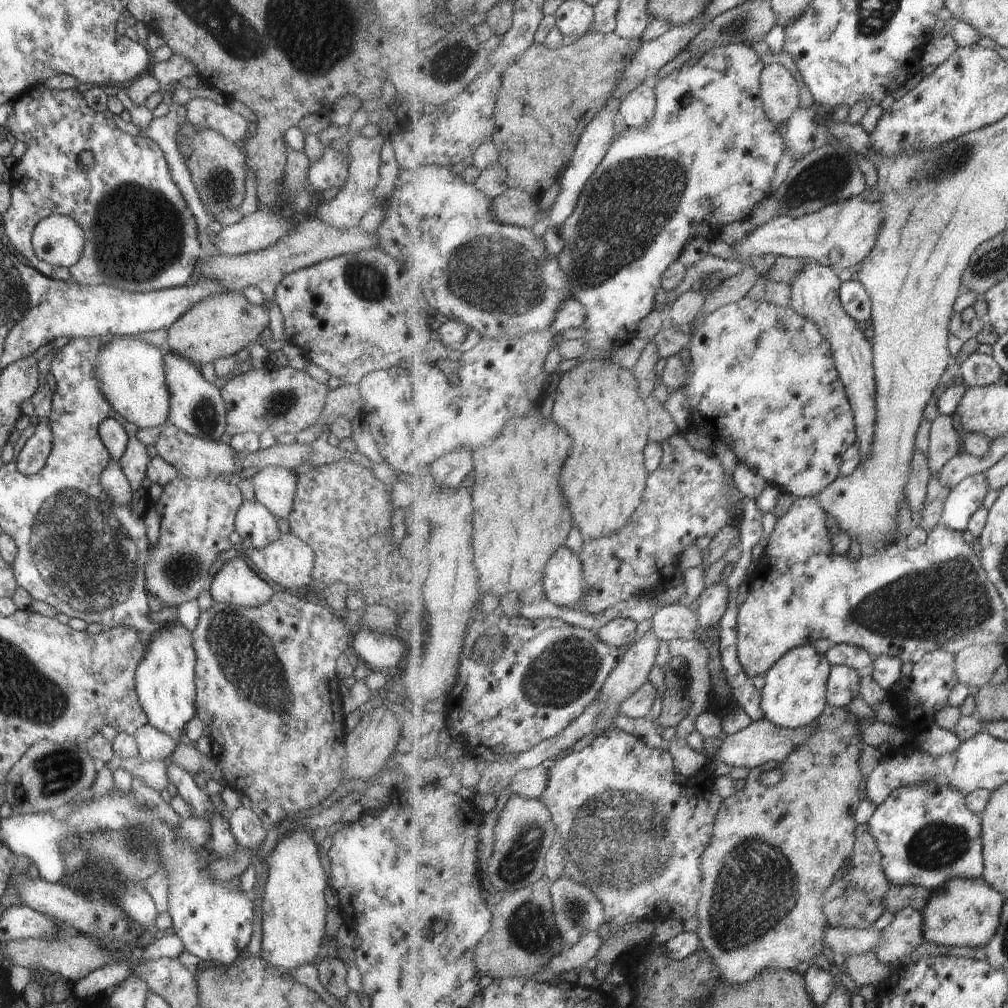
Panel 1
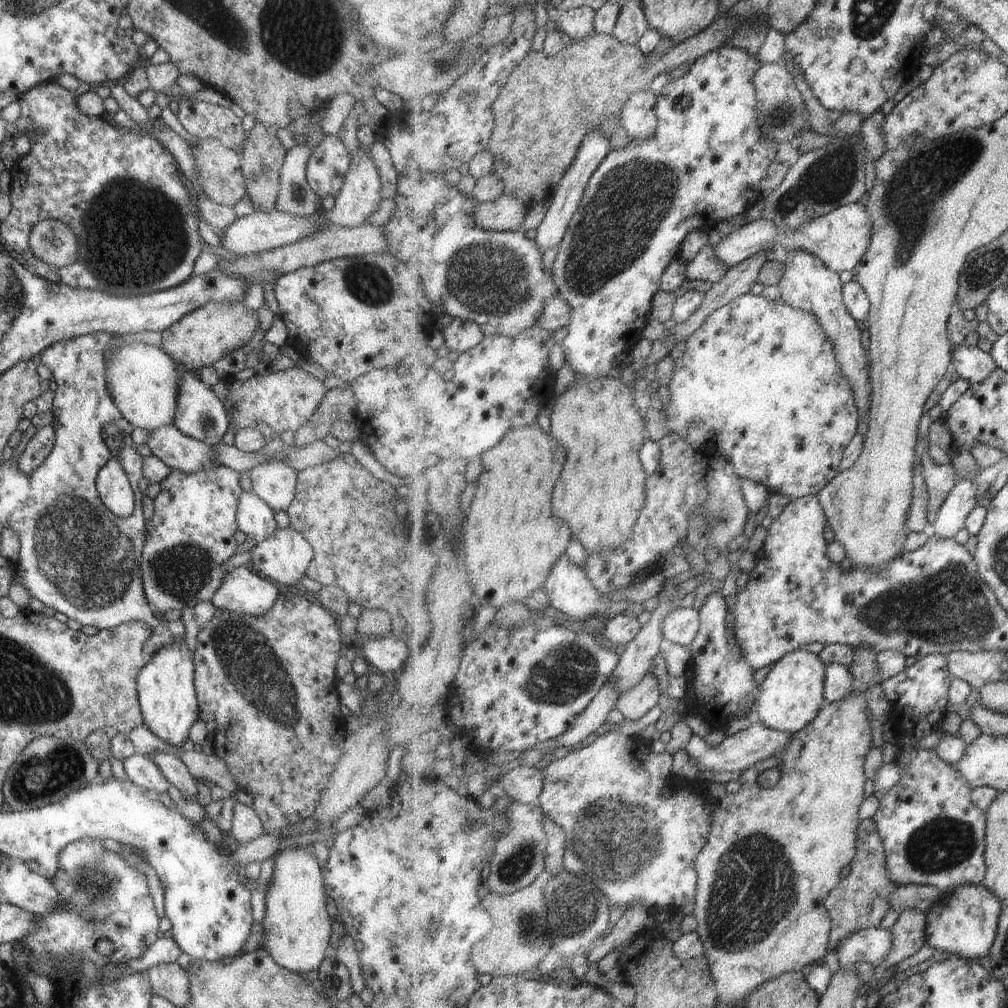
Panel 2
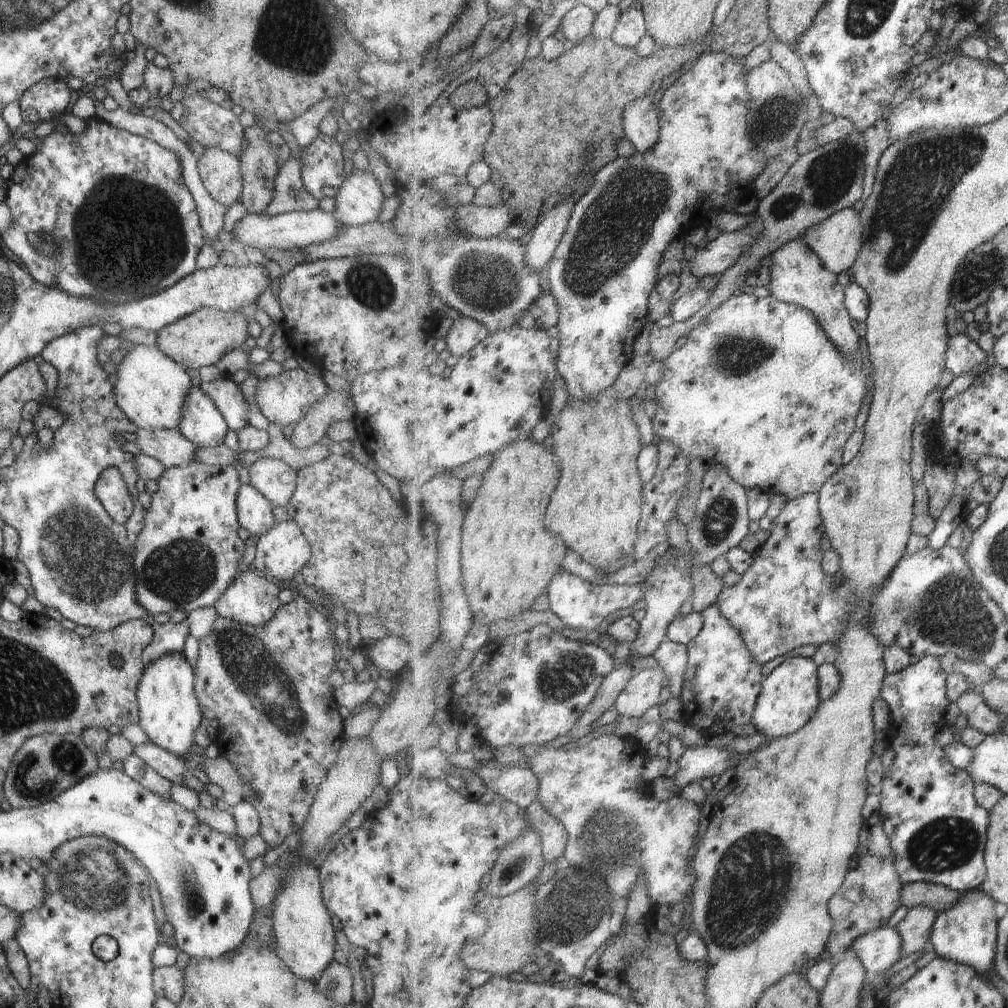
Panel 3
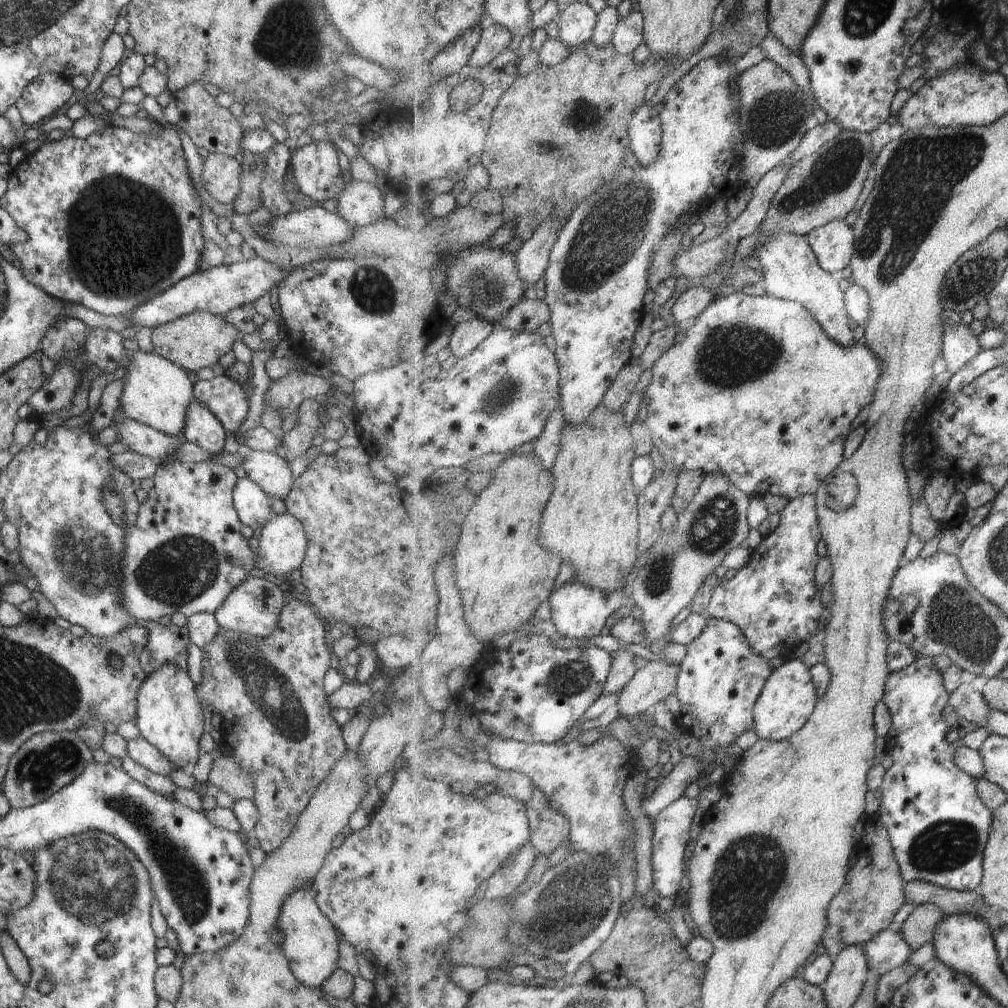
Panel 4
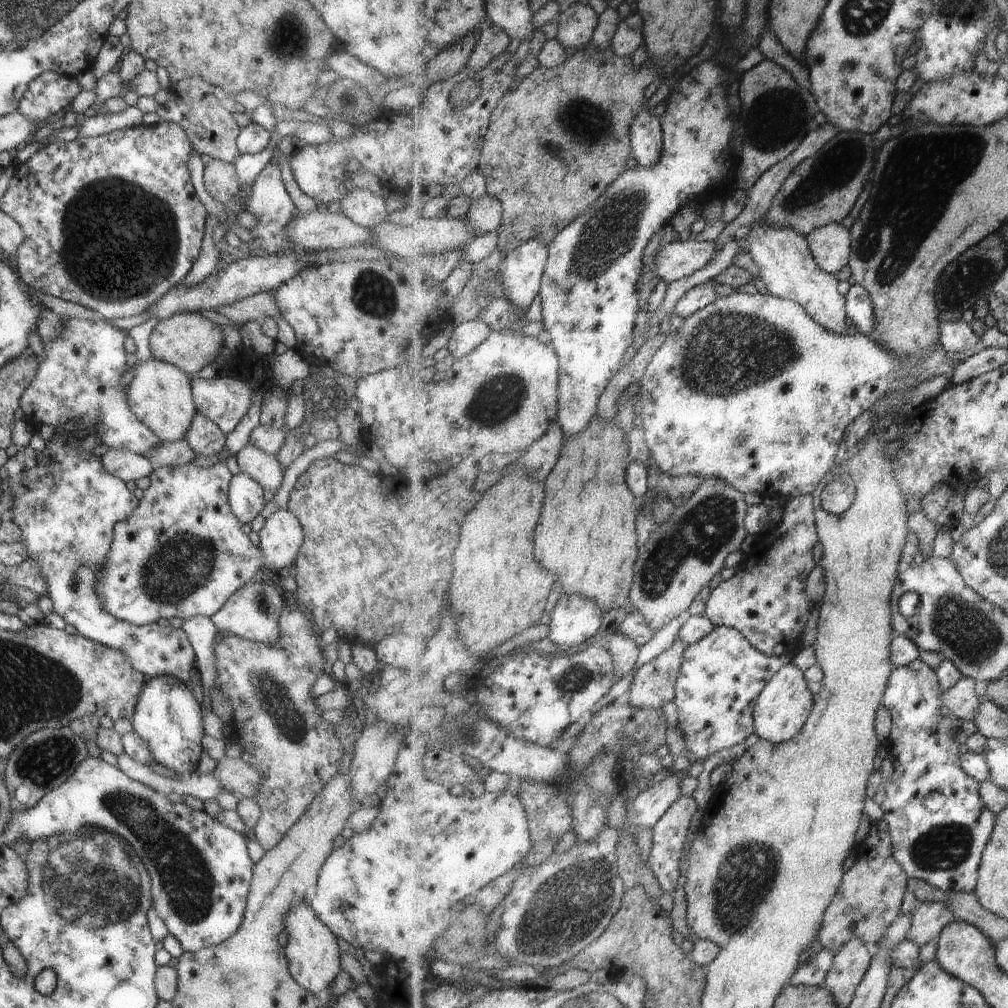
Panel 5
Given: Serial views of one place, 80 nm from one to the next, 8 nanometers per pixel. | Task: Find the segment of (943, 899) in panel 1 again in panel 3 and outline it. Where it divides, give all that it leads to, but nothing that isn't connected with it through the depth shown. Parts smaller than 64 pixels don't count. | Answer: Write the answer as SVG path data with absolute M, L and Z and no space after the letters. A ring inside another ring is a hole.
M981 888L963 894L956 905L938 913L930 943L937 956L972 966L986 977L991 966L995 968L999 922L996 912L999 903Z

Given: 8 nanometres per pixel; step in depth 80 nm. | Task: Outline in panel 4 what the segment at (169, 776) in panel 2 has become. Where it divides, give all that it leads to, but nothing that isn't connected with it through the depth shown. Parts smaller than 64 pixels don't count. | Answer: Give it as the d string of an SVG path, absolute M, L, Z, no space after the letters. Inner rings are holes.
M143 737L126 741L126 751L135 762L142 764L158 775L168 775L171 770L176 768L172 762L169 762L168 758L165 758L157 748L150 745Z

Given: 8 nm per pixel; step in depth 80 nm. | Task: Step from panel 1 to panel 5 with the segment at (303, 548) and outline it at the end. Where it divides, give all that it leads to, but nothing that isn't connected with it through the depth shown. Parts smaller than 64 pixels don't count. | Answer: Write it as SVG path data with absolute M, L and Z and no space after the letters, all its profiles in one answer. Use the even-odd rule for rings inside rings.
M287 509L275 510L256 533L263 569L279 574L294 564L297 548L303 542L303 531L294 514Z

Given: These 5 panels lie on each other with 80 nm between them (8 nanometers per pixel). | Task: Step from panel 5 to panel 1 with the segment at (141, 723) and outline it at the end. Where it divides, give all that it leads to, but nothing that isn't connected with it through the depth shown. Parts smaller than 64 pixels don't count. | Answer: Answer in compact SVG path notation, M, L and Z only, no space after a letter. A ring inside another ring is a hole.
M175 620L169 623L163 623L163 624L169 624L168 627L163 627L162 629L159 629L158 631L155 631L149 639L149 642L147 643L147 646L144 650L144 655L142 656L142 659L137 663L137 666L135 667L134 670L134 687L135 687L135 692L137 693L138 696L138 701L139 704L141 705L141 708L143 709L143 712L145 713L145 716L147 717L147 723L150 725L153 725L153 728L156 728L158 731L164 732L166 735L169 735L170 737L173 737L175 740L178 740L179 734L183 732L183 727L186 725L186 722L194 715L195 712L195 705L194 705L194 696L195 696L195 689L194 689L194 664L195 664L195 653L194 653L194 648L192 645L192 633L190 633L179 621Z

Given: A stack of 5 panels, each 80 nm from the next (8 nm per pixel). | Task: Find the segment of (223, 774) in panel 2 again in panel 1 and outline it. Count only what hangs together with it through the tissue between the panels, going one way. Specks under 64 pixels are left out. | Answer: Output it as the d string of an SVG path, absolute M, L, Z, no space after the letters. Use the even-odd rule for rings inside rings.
M177 742L168 759L184 768L190 775L199 771L211 772L211 778L225 787L221 771L211 756L199 753L195 745L186 746Z

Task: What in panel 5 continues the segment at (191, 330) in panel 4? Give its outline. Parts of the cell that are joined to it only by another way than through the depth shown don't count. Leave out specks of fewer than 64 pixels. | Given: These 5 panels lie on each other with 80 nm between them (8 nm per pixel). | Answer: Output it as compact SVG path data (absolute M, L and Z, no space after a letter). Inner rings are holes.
M197 312L177 313L169 318L156 322L149 335L148 345L153 358L171 363L188 375L195 375L203 366L215 360L219 349L225 345L225 340L223 339L223 333L221 333L221 326L217 325L216 322L210 321Z

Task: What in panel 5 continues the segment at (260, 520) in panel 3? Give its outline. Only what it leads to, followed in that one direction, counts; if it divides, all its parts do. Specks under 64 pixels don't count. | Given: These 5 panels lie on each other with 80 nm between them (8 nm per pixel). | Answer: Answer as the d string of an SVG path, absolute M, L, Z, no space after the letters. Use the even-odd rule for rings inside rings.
M245 473L230 478L227 498L231 512L241 523L251 522L265 504L262 486Z

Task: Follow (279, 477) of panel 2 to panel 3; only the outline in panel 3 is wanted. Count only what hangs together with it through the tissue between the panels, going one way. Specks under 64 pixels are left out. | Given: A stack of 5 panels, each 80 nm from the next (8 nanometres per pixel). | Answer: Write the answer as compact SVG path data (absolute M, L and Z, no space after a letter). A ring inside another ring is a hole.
M259 457L248 467L249 485L273 506L286 506L296 487L296 470L282 460Z

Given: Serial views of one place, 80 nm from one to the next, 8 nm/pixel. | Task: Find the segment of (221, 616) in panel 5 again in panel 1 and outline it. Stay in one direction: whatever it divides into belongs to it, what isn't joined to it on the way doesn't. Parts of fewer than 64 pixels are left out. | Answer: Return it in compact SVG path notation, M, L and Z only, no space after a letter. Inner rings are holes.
M238 555L220 566L210 578L208 591L215 603L242 607L259 606L273 594L273 588L253 574Z

